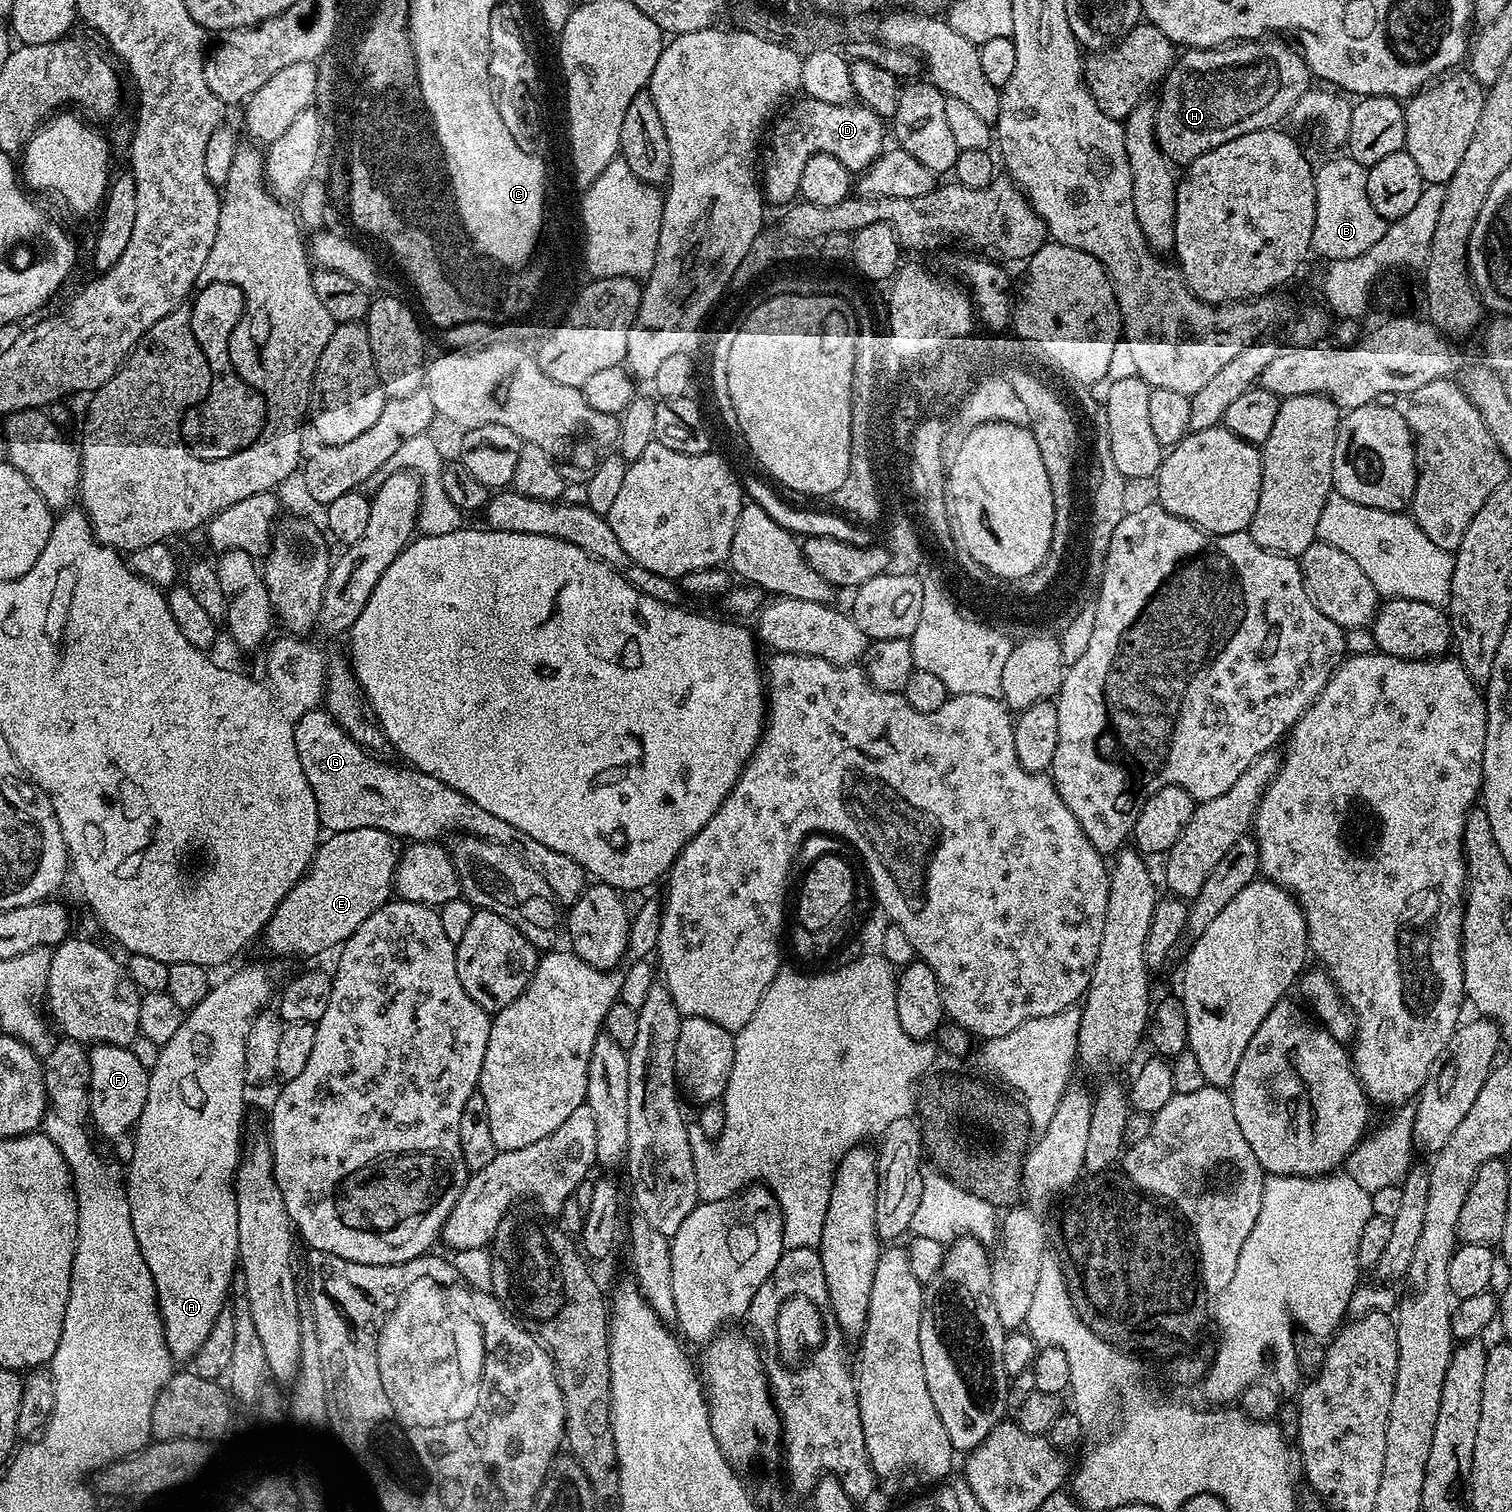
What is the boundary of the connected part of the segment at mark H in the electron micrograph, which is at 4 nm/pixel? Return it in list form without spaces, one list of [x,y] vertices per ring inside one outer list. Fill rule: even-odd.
[[[1261,38],[1258,40],[1241,40],[1226,44],[1222,48],[1189,48],[1179,53],[1176,63],[1172,65],[1172,68],[1162,81],[1162,87],[1159,89],[1159,92],[1161,91],[1160,100],[1158,99],[1158,103],[1156,104],[1156,139],[1159,140],[1161,150],[1172,161],[1173,165],[1180,166],[1181,164],[1181,166],[1187,166],[1202,154],[1206,154],[1210,150],[1214,150],[1234,138],[1242,138],[1242,134],[1250,134],[1254,130],[1275,128],[1283,125],[1282,122],[1284,119],[1287,121],[1291,117],[1298,98],[1302,98],[1302,94],[1308,92],[1314,77],[1309,72],[1308,63],[1304,61],[1303,55],[1293,45],[1292,49],[1284,40],[1287,39]]]

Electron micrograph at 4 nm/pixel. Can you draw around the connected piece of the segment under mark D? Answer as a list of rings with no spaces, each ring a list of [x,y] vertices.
[[[800,98],[789,112],[786,111],[781,111],[767,129],[766,139],[758,156],[762,165],[762,193],[769,205],[787,205],[797,199],[802,170],[805,169],[806,162],[814,158],[814,154],[830,154],[838,158],[838,162],[842,162],[848,172],[859,174],[866,171],[879,159],[880,153],[885,151],[885,121],[878,114],[874,114],[874,110],[859,102],[831,104]]]

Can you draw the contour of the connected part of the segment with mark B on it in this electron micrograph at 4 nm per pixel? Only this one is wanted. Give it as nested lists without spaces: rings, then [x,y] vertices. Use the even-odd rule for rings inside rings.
[[[1347,154],[1336,156],[1316,173],[1316,220],[1312,248],[1327,261],[1357,257],[1370,250],[1388,229],[1389,221],[1382,218],[1366,194],[1368,171],[1365,165],[1354,162]]]

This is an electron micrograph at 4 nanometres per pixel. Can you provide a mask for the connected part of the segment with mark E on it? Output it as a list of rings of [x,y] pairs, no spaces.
[[[377,828],[331,833],[317,847],[304,877],[284,895],[268,919],[262,933],[265,946],[276,956],[316,956],[343,944],[393,895],[396,862],[402,851],[396,844],[397,837]]]

